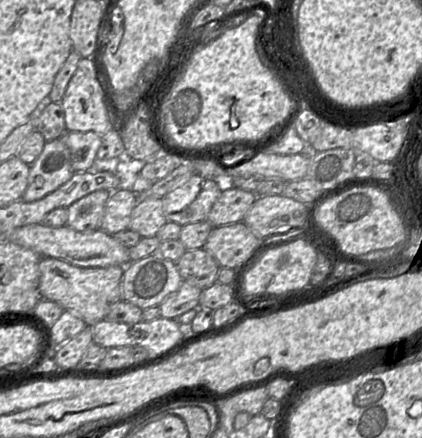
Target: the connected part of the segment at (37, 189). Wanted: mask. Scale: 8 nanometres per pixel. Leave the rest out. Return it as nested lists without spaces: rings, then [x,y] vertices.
[[[61,139],[48,141],[30,165],[28,186],[21,199],[25,202],[39,200],[66,183],[73,175],[68,147]]]

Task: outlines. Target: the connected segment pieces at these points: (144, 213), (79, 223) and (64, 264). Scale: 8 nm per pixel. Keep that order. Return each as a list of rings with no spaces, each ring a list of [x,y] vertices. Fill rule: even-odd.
[[[138,196],[138,203],[131,213],[129,229],[142,237],[149,237],[156,235],[166,223],[162,198],[139,198]]]
[[[97,190],[71,204],[68,209],[67,225],[76,231],[101,229],[110,191]]]
[[[42,257],[39,263],[40,292],[43,299],[57,302],[65,311],[69,311],[75,317],[80,318],[87,326],[106,319],[111,307],[122,301],[122,277],[125,266],[108,267],[79,267],[65,260],[53,257]]]

